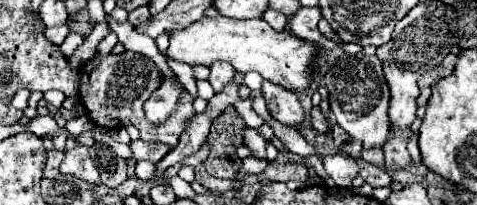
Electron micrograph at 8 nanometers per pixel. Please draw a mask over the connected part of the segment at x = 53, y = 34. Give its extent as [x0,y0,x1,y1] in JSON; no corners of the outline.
[45,24,69,46]

